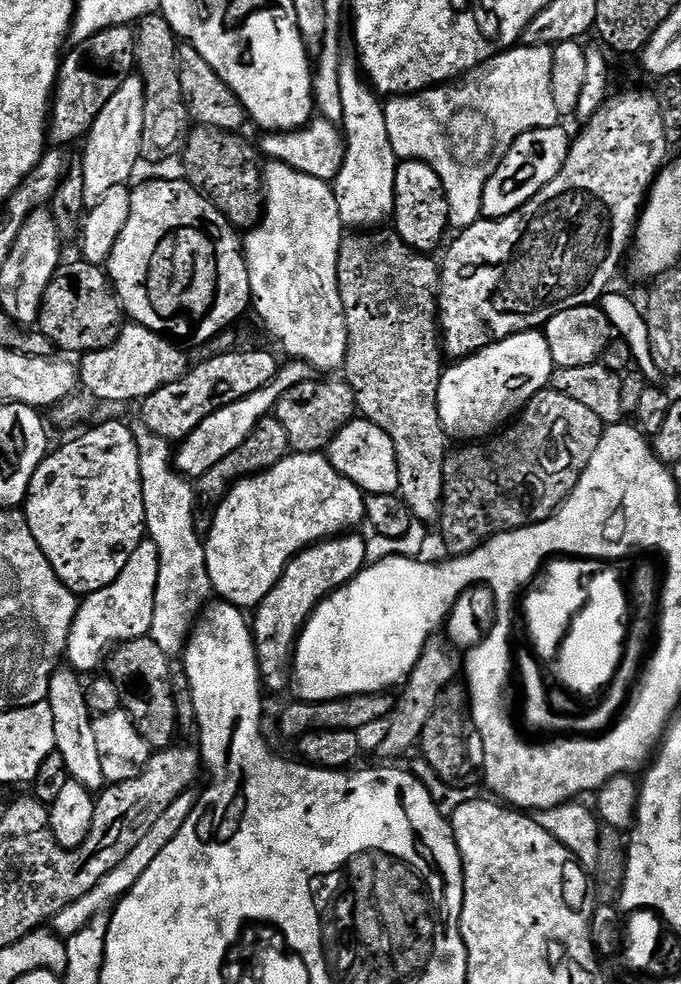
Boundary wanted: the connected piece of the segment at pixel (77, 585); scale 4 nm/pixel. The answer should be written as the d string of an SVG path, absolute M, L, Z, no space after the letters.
M112 418L112 434L84 432L77 440L49 451L28 487L28 499L22 511L28 520L30 534L38 542L42 554L56 571L56 577L77 594L91 594L110 586L126 570L126 562L146 538L142 474L135 431L127 428L120 418Z

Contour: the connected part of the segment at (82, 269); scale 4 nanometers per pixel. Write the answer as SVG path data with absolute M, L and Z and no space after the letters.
M61 263L57 268L50 286L46 286L46 294L42 298L39 331L52 341L61 353L97 352L110 347L120 336L120 330L126 323L126 313L120 306L116 290L108 273L101 265Z

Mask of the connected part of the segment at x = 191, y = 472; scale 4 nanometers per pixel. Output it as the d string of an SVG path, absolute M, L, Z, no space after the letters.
M288 360L277 369L271 383L259 388L254 394L231 403L230 406L218 409L214 414L208 415L190 435L181 441L174 456L177 471L192 480L197 480L202 474L217 465L222 458L232 454L254 431L258 422L271 415L282 394L300 385L304 381L315 379L316 370L302 360Z

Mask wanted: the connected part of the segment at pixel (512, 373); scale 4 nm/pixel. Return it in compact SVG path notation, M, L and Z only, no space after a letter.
M540 330L507 336L505 340L497 340L496 343L473 352L471 356L457 359L449 368L447 365L443 369L438 386L438 414L444 433L453 441L460 440L456 442L480 442L491 437L493 433L503 429L509 421L519 416L539 392L549 387L553 371L550 346L543 331Z

